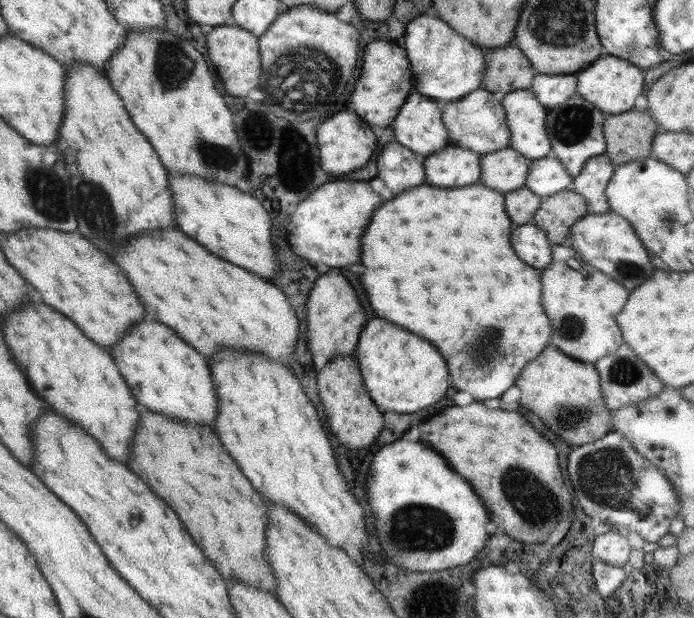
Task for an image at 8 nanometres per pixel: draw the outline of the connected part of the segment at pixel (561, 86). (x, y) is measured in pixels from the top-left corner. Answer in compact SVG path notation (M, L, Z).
M576 73L548 76L536 74L529 91L535 95L539 104L547 109L554 107L576 94Z

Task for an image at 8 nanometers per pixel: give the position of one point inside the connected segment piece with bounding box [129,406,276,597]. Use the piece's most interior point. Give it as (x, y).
(186, 466)

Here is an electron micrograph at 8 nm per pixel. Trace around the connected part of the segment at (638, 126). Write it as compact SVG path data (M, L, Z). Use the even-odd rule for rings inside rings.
M627 110L619 115L609 115L602 124L602 133L606 142L604 154L613 166L651 156L651 140L659 128L655 128L655 122L645 112Z

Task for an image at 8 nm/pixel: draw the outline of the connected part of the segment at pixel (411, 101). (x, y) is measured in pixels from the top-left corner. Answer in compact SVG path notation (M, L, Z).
M411 90L393 120L397 143L423 157L450 146L439 107L440 104L429 97Z

